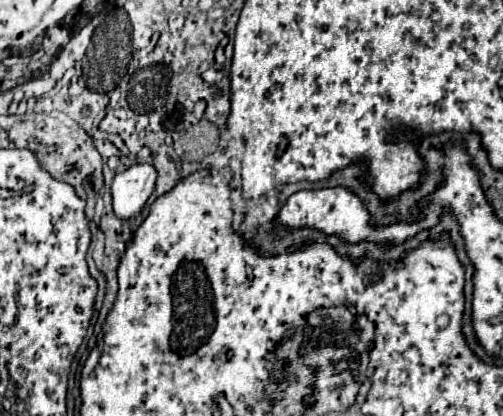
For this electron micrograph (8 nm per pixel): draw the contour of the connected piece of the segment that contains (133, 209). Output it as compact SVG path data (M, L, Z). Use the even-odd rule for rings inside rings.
M138 164L118 174L112 182L114 214L122 220L136 218L154 192L154 184L156 170L150 164Z

